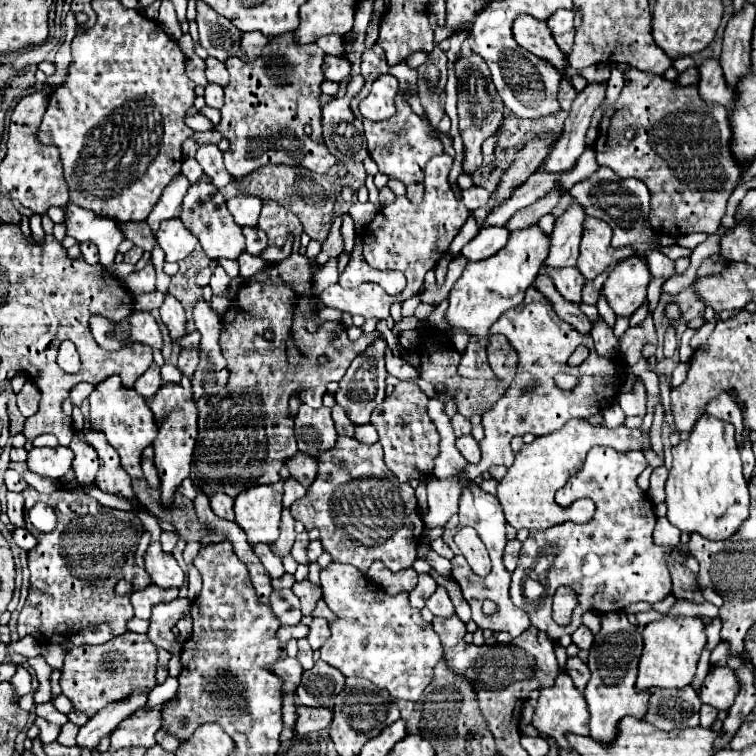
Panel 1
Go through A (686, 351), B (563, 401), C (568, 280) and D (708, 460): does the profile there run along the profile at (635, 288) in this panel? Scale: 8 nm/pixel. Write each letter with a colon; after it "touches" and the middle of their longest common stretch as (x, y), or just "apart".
A: apart
B: apart
C: apart
D: apart

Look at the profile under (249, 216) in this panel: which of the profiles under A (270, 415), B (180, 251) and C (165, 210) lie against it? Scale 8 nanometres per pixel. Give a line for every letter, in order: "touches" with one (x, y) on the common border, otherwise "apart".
A: touches (260, 213)
B: apart
C: apart

